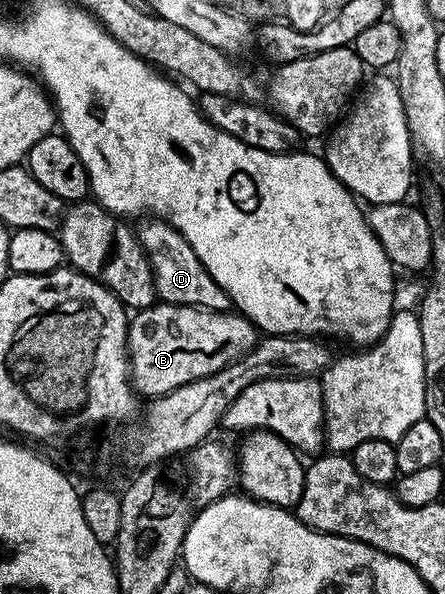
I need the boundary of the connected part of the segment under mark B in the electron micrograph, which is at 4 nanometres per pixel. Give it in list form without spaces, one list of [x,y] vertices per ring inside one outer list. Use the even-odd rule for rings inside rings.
[[[151,304],[148,308],[139,309],[128,322],[128,370],[133,389],[144,398],[178,390],[178,386],[186,386],[186,382],[194,382],[222,370],[230,362],[250,351],[256,345],[257,339],[256,325],[232,310],[215,312],[185,304]]]

